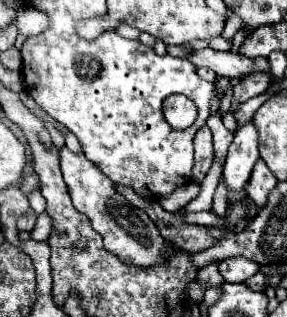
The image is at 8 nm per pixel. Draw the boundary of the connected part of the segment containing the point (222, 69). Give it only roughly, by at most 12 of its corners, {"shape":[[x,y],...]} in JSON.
{"shape":[[195,51],[189,61],[217,77],[271,75],[267,57],[247,59],[233,51]]}

